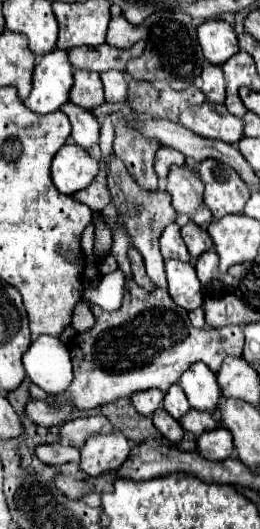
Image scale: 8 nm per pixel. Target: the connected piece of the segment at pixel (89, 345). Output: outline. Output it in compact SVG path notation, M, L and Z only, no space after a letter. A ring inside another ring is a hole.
M130 281L126 283L124 303L118 311L104 311L96 305L90 307L96 317L96 325L74 337L70 345L74 379L72 385L60 393L66 395L74 403L74 409L80 411L94 409L152 387L166 393L174 383L178 383L180 375L192 363L204 361L214 373L218 373L224 357L240 357L244 349L244 335L240 327L192 327L188 311L180 309L166 289L154 289L148 293Z

